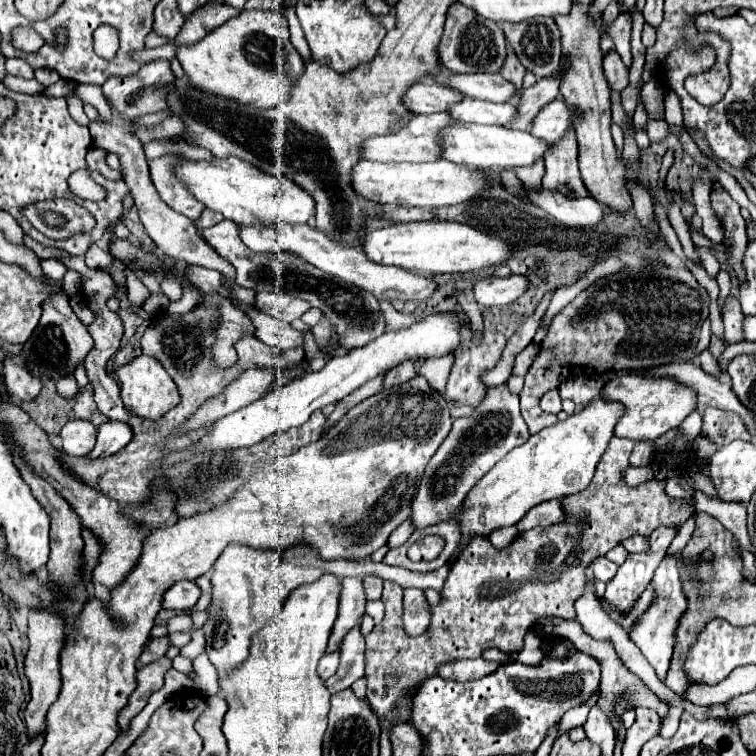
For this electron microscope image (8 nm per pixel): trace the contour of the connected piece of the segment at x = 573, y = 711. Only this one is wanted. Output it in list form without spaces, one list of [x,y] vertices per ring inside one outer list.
[[[598,688],[586,701],[568,710],[563,715],[560,724],[558,725],[558,736],[566,733],[573,727],[583,725],[587,720],[590,709],[596,704],[599,696],[600,688]]]

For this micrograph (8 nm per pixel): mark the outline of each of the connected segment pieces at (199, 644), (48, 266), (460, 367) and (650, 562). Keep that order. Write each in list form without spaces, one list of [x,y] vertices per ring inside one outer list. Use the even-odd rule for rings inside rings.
[[[198,629],[192,634],[191,641],[181,649],[181,654],[186,658],[193,660],[205,651],[206,639],[203,629]]]
[[[41,259],[41,268],[45,276],[61,283],[67,271],[66,266],[56,259]]]
[[[462,326],[460,336],[462,336],[462,338],[460,338],[460,344],[456,346],[456,350],[450,352],[450,354],[454,356],[454,364],[452,364],[450,378],[448,378],[448,386],[446,386],[446,392],[444,392],[444,394],[448,394],[448,396],[454,400],[456,406],[464,406],[464,404],[476,406],[476,404],[480,404],[480,400],[482,400],[484,394],[486,394],[486,386],[482,384],[480,374],[482,374],[482,370],[492,368],[492,366],[498,362],[502,350],[504,350],[504,346],[506,346],[506,336],[504,336],[504,334],[498,334],[498,332],[484,332],[484,334],[478,338],[478,336],[472,332],[470,326]]]
[[[662,526],[650,534],[650,548],[646,552],[628,554],[616,576],[606,584],[604,598],[608,604],[612,604],[612,608],[620,608],[620,612],[628,612],[628,608],[632,608],[632,604],[640,598],[640,592],[644,592],[648,586],[648,580],[652,580],[654,570],[662,562],[662,556],[666,556],[666,550],[674,536],[676,528]]]

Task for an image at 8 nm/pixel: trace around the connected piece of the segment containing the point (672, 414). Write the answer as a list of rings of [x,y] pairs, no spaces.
[[[614,376],[604,384],[600,398],[608,402],[620,402],[624,406],[624,414],[616,422],[614,436],[634,442],[660,438],[664,432],[676,428],[696,406],[696,392],[692,392],[690,388],[678,384],[672,378],[650,376]]]

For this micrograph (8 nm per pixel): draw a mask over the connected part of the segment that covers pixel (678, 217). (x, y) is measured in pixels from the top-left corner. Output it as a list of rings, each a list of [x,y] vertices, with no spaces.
[[[673,203],[668,209],[668,218],[670,224],[676,230],[676,234],[678,234],[678,238],[680,238],[680,243],[682,248],[684,248],[684,254],[688,256],[688,258],[692,258],[692,260],[696,260],[698,262],[698,254],[696,254],[696,248],[694,248],[694,244],[692,244],[692,240],[690,240],[690,230],[688,230],[688,225],[682,216],[680,207]]]

